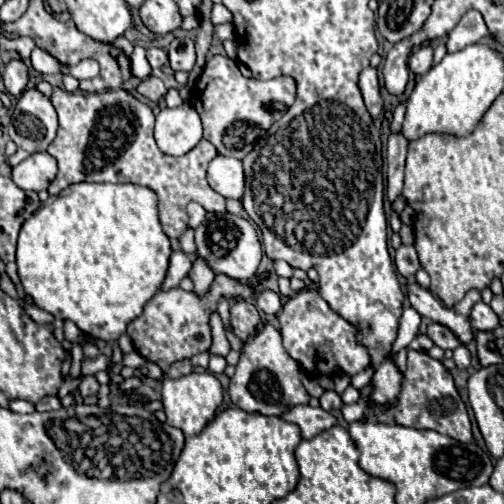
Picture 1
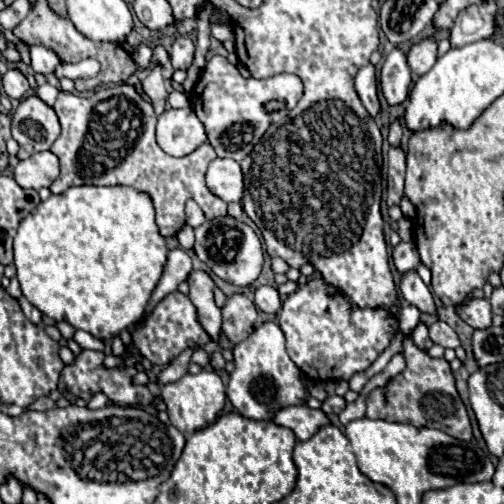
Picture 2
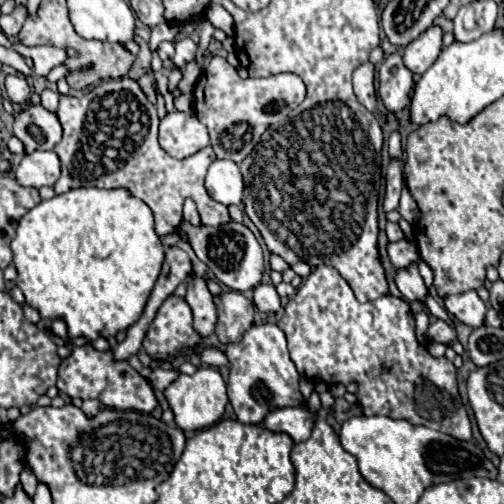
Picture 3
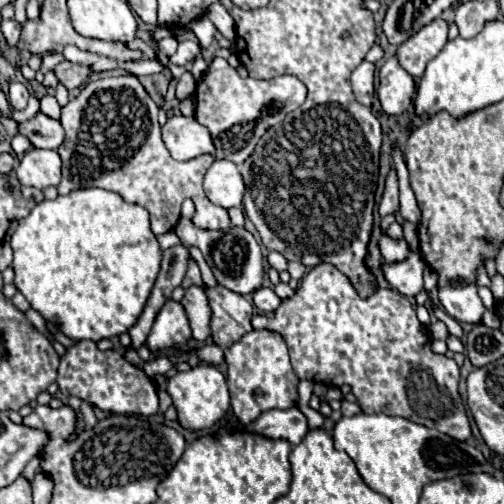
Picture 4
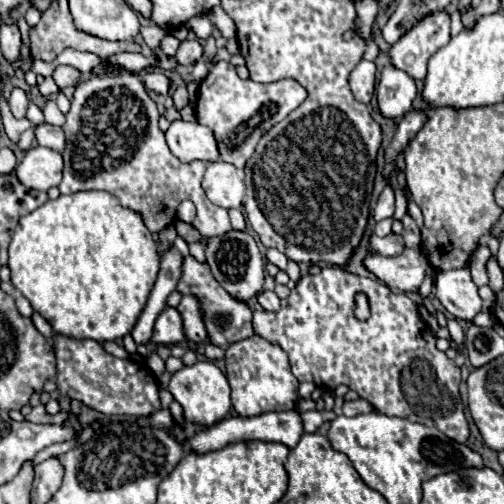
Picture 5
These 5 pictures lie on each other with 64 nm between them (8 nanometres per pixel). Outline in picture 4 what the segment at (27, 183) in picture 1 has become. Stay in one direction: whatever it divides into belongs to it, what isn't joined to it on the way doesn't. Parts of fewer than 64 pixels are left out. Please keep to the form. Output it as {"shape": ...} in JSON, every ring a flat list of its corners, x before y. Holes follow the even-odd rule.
{"shape":[[32,148,24,154,20,160,16,174,22,186,34,186,34,188,46,188,46,186,58,186,60,182,60,156,56,150,38,150]]}

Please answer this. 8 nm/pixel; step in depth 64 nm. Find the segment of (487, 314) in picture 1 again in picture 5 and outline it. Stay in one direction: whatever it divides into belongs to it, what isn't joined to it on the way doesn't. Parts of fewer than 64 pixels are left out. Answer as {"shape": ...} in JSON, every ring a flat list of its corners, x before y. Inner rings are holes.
{"shape":[[468,270,440,272,436,280,436,298,448,314,460,320,472,320,482,310,482,298]]}

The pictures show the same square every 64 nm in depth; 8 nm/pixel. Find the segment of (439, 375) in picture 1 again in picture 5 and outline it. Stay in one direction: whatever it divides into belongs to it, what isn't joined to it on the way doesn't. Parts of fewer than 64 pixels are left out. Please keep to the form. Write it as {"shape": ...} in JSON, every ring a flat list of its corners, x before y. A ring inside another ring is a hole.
{"shape":[[322,266,318,274,304,274,298,280,292,294,282,300,280,312,266,312,260,306,254,306,254,332,274,344,280,344,288,352,292,374,300,382,314,382,326,390,346,384,350,390,358,392,360,398,370,402,380,414,406,418,424,426,436,426,456,442,466,442,470,436,464,404,458,394,460,368,436,348,436,336,422,322,416,304,404,292,392,292,380,282,356,276,336,266],[358,292,368,296,368,320,358,320,354,316]]}

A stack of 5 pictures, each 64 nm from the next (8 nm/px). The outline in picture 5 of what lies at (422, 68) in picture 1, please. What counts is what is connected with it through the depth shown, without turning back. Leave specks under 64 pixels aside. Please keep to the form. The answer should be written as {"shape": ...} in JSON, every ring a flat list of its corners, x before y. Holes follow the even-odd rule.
{"shape":[[436,12,408,30,390,50,390,62,414,80,426,78,428,58,450,40,450,16]]}

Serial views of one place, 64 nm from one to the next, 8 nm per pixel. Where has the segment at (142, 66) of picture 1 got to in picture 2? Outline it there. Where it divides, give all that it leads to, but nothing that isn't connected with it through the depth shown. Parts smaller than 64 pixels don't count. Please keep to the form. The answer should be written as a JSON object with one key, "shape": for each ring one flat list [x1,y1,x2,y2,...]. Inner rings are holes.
{"shape":[[140,44,140,46,136,46,132,58,134,58,138,70,146,70,146,68,150,66,150,56,152,56,152,48,150,48,148,44]]}

